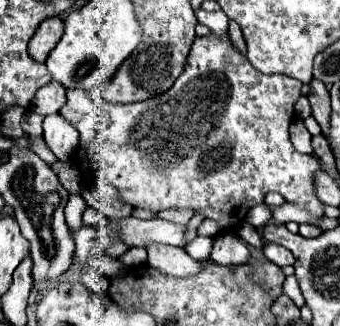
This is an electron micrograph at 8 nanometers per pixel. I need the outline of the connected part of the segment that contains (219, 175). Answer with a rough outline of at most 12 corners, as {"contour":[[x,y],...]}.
{"contour":[[228,37],[116,105],[68,91],[78,167],[234,231],[276,191],[322,215],[298,79]]}

